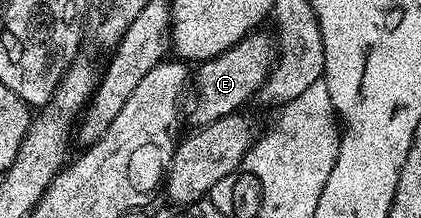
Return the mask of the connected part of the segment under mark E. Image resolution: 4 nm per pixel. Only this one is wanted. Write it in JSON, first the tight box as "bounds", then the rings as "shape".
{"bounds":[193,29,275,125],"shape":[[[258,29],[249,32],[247,37],[243,37],[235,45],[231,45],[231,49],[227,49],[223,53],[219,53],[213,59],[206,59],[200,64],[201,67],[195,71],[195,87],[197,83],[197,100],[193,103],[193,119],[194,124],[204,125],[219,121],[219,117],[227,117],[228,115],[238,114],[242,110],[241,107],[249,98],[260,90],[265,83],[265,78],[269,76],[275,62],[275,39],[272,34],[269,35],[265,29]]]}

